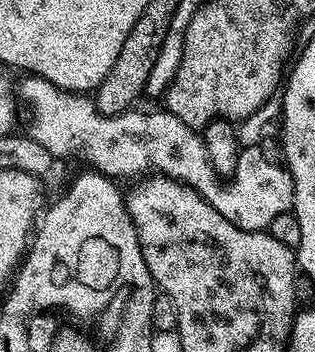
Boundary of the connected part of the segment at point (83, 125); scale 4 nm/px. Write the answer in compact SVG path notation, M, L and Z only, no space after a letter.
M37 77L23 79L26 80L18 87L17 98L22 98L30 110L25 130L32 141L48 149L55 161L82 155L86 165L115 181L134 181L151 173L174 179L200 193L216 213L245 231L267 230L274 218L293 208L294 182L289 171L281 162L273 163L261 146L239 150L236 169L224 181L206 157L201 134L169 111L131 109L121 115L101 115L93 98L85 94L62 91Z

